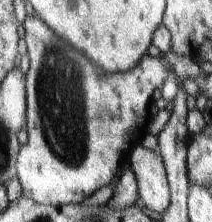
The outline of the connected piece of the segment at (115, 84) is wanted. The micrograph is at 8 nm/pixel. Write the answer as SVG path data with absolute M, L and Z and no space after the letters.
M27 16L23 24L30 68L26 75L27 141L20 145L16 163L22 196L44 206L80 204L96 190L113 186L118 179L122 163L146 133L152 93L156 88L162 88L168 68L160 57L146 54L132 70L105 74L96 70L80 50L54 34L38 16Z

